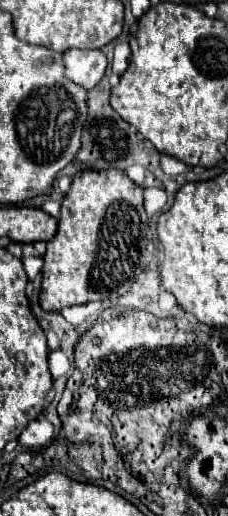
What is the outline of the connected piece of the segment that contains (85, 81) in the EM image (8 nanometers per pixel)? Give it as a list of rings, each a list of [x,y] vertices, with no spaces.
[[[67,49],[63,63],[69,81],[83,89],[93,89],[105,75],[107,57],[99,49]]]

